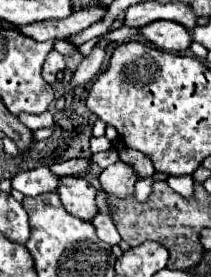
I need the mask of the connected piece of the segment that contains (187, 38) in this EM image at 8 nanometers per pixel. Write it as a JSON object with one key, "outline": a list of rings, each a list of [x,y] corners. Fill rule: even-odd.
{"outline":[[[151,22],[149,26],[141,28],[141,34],[145,40],[167,52],[183,52],[193,42],[191,32],[177,22]]]}

